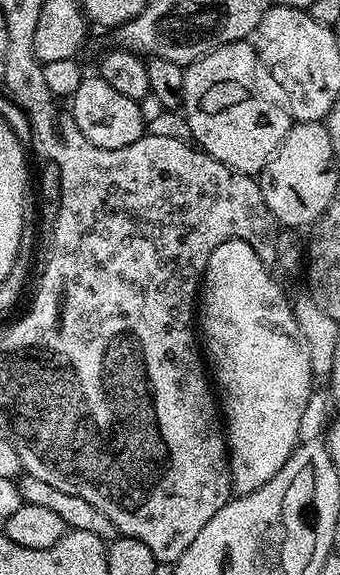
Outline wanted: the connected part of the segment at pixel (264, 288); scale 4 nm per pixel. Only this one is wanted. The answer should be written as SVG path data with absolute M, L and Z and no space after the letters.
M229 239L218 245L213 255L209 255L197 298L197 333L225 422L231 459L231 488L239 495L265 487L265 483L269 483L269 479L273 479L273 475L285 467L300 444L298 427L306 401L313 392L309 347L305 347L299 333L292 302L289 297L287 301L282 287L271 278L271 272L249 243Z

